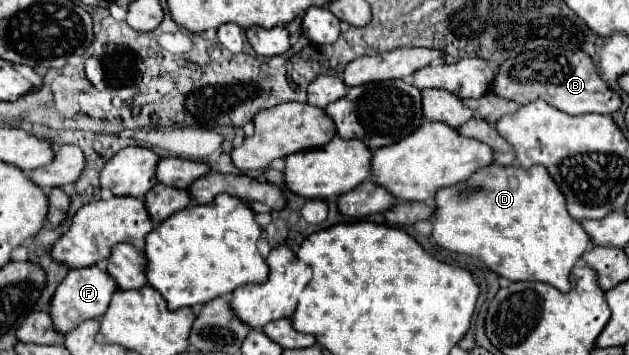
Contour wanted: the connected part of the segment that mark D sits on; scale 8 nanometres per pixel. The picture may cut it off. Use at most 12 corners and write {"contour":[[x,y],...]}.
{"contour":[[542,166],[438,190],[432,238],[570,290],[592,242]]}

